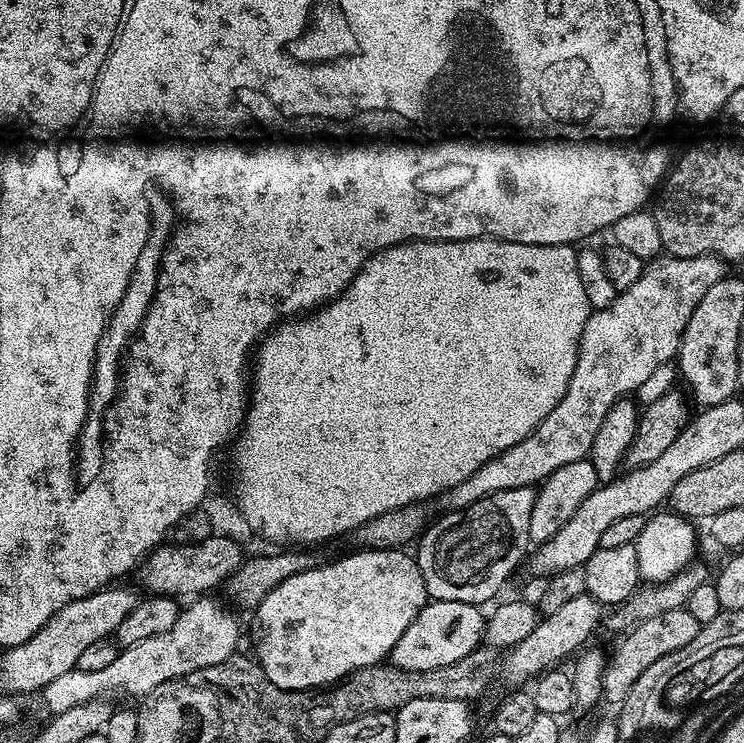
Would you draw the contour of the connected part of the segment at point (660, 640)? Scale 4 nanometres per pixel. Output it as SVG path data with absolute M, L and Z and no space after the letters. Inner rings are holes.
M687 607L678 610L666 610L666 614L658 614L655 618L646 618L641 624L627 629L620 640L620 645L613 650L612 656L607 657L604 673L602 674L603 699L619 702L630 694L630 686L638 682L642 670L647 670L662 654L674 654L674 650L682 650L700 633L701 625L694 618L694 614L688 612Z

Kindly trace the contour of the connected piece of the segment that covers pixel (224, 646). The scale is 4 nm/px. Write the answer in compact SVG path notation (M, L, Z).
M204 594L193 599L196 600L193 604L185 603L180 609L178 622L174 622L166 634L154 634L154 638L142 638L142 642L121 647L114 662L103 670L78 670L74 667L59 678L54 678L54 682L42 690L49 713L65 712L79 704L88 704L91 700L108 698L111 692L129 692L135 698L143 698L154 690L154 686L162 686L171 680L189 676L194 670L227 660L237 651L240 624L231 612L233 609L223 599L212 598Z

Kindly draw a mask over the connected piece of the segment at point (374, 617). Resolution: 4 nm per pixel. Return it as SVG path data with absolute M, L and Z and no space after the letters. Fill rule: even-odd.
M364 548L356 551L360 552L352 552L349 556L340 556L337 560L336 557L329 559L327 564L318 566L314 570L302 570L302 574L294 574L290 578L286 578L286 582L274 586L274 590L270 590L270 594L266 594L266 598L262 598L262 602L254 610L256 624L260 627L256 632L254 656L260 669L264 671L266 678L270 678L270 682L274 682L274 686L295 692L307 691L310 688L323 688L329 684L335 684L337 680L349 676L351 672L362 666L387 661L394 650L394 642L398 642L398 638L402 638L406 626L410 626L410 622L414 622L418 610L422 610L422 606L428 603L430 597L426 590L426 582L422 578L422 570L418 570L415 555L408 553L407 556L404 553L407 551L400 548Z

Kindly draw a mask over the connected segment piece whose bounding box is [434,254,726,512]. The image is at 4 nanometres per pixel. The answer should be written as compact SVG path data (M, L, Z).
M660 254L649 259L638 282L623 289L607 307L597 308L589 315L580 335L580 353L576 359L574 374L570 378L570 386L566 386L566 394L562 394L558 406L554 406L554 410L550 410L550 414L542 418L542 422L529 436L522 438L520 442L514 442L506 451L474 470L474 474L470 474L465 480L445 489L435 497L434 503L444 512L462 510L495 492L539 485L540 481L554 474L558 466L585 459L610 408L621 398L632 393L630 391L634 388L646 383L659 370L660 364L666 363L671 356L673 359L679 353L680 339L686 330L686 322L690 322L690 314L694 314L694 306L698 306L698 302L702 302L702 294L706 294L706 290L710 290L710 286L714 286L714 282L718 282L726 274L723 262L725 263L716 254Z

